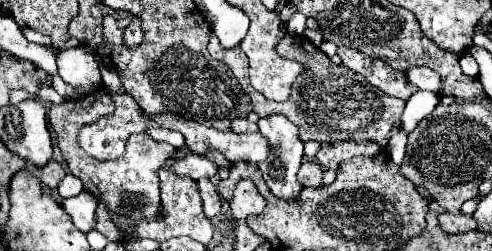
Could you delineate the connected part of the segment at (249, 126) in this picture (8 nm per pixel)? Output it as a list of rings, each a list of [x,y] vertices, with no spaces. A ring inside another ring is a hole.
[[[233,119],[231,129],[235,133],[249,133],[249,131],[257,131],[257,123],[251,123],[247,119]]]

